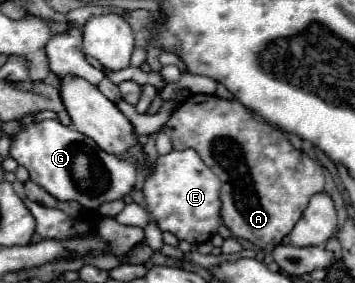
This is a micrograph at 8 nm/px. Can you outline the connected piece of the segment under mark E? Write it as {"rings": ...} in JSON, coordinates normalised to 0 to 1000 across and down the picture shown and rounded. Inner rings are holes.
{"rings":[[[544,527],[482,534],[454,548],[414,618],[403,682],[414,731],[386,717],[352,724],[352,739],[324,767],[341,795],[408,802],[420,774],[437,774],[454,816],[482,816],[499,845],[521,845],[538,866],[561,866],[589,852],[600,823],[611,823],[623,795],[617,767],[617,661],[623,640],[572,583],[566,555]]]}

